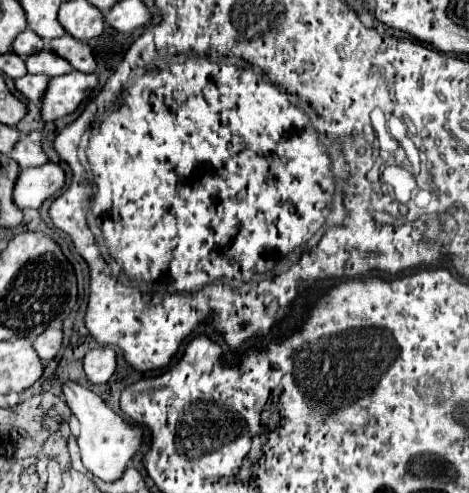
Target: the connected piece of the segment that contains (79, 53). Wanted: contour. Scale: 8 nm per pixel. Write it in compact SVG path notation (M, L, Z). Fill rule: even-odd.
M66 34L64 38L56 38L56 42L50 42L50 48L62 58L66 58L78 72L94 72L96 68L96 58L92 48L72 38L70 34Z

